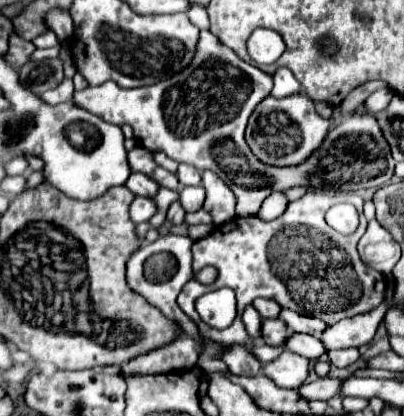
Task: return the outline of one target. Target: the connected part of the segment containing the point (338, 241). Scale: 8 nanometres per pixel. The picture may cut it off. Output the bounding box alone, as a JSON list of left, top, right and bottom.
[178,192,386,344]

